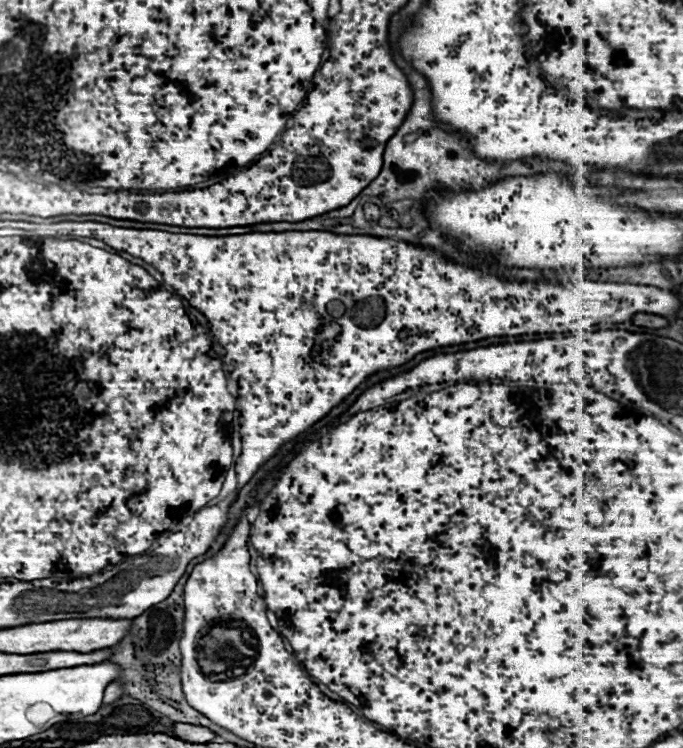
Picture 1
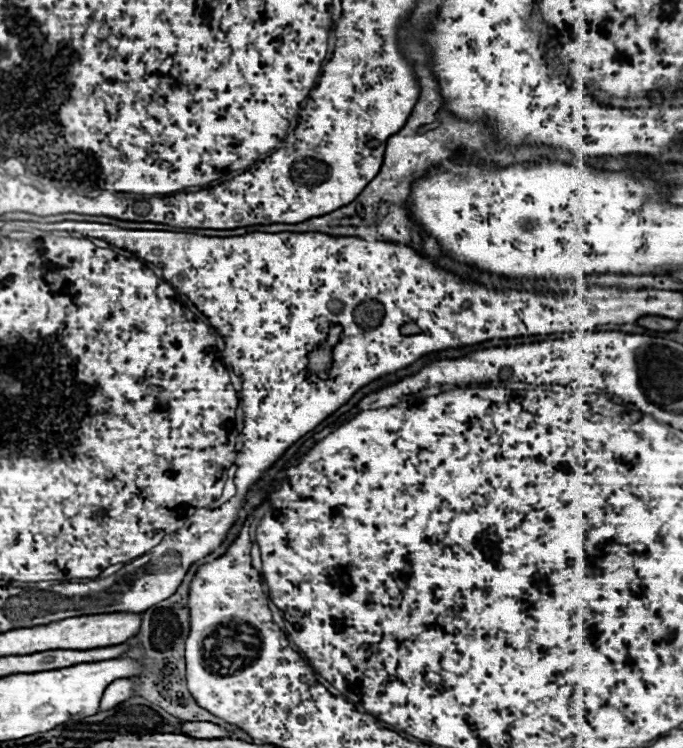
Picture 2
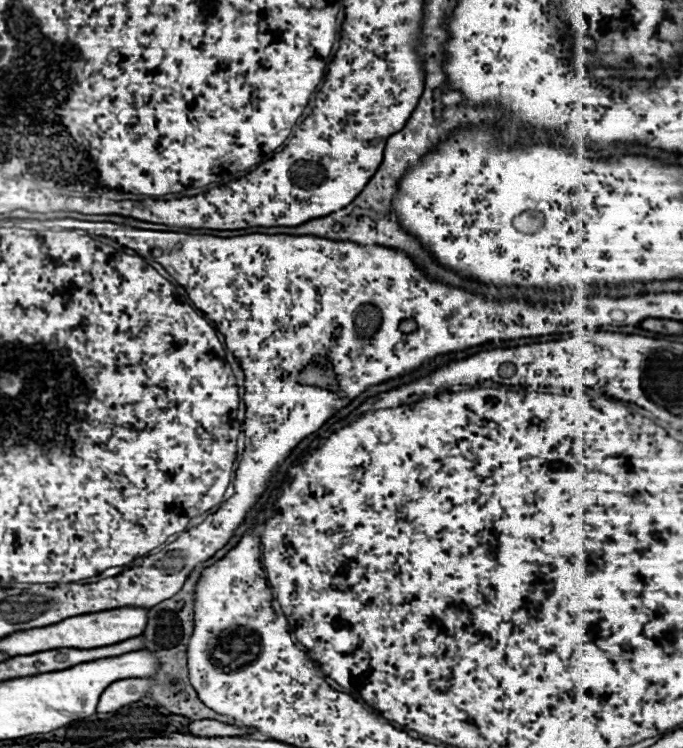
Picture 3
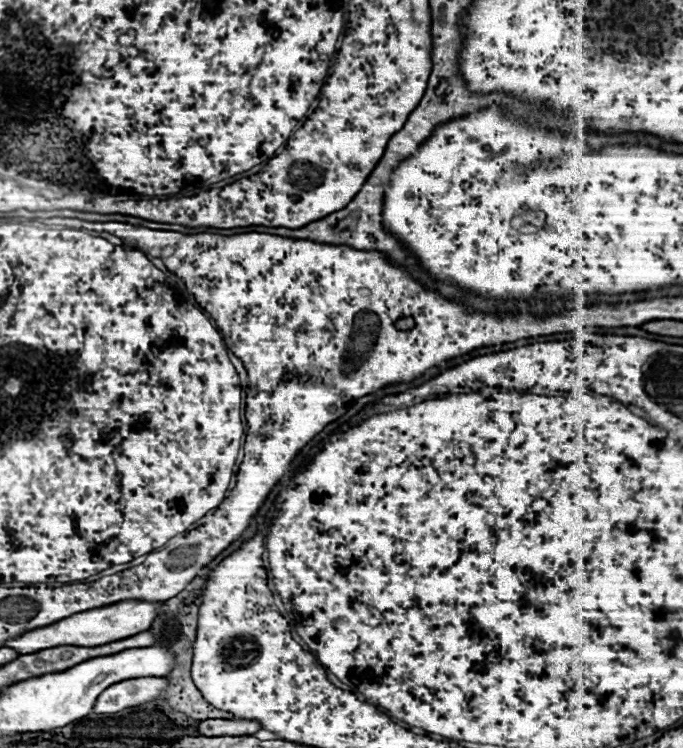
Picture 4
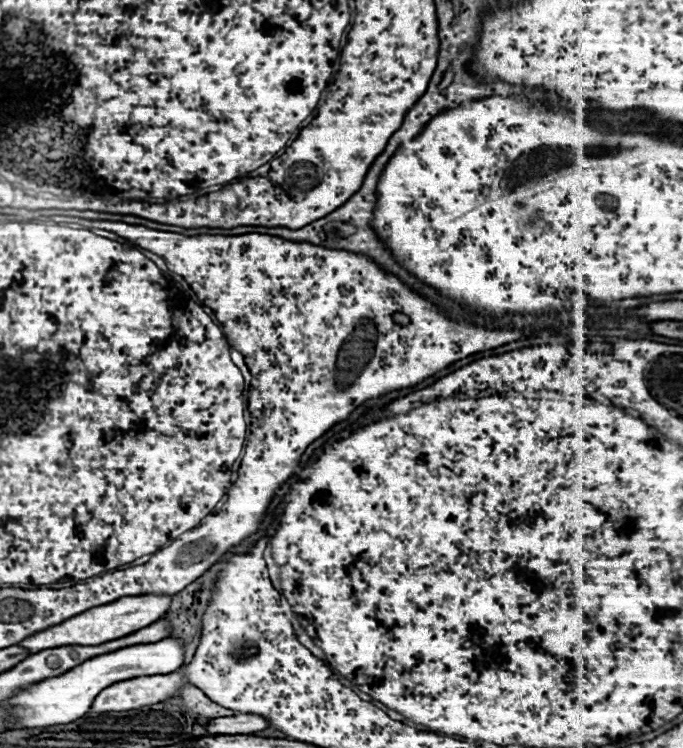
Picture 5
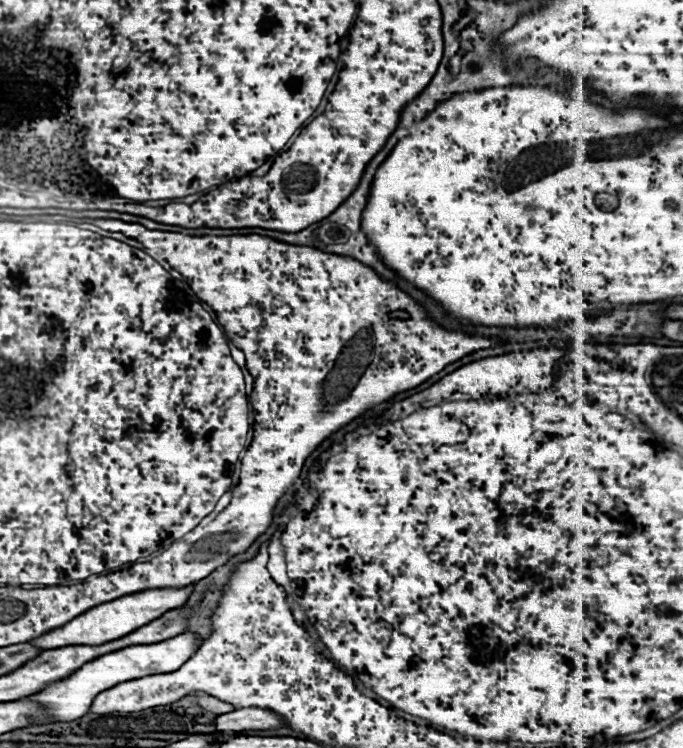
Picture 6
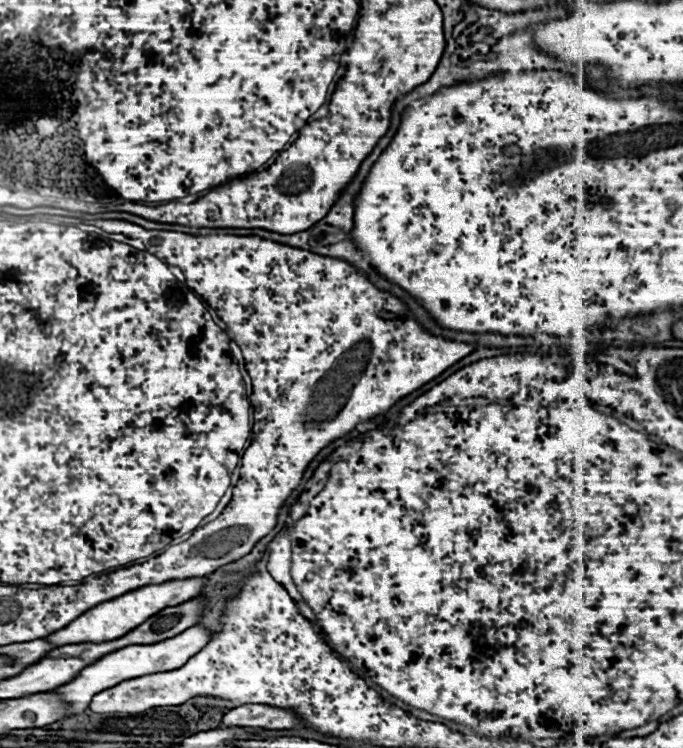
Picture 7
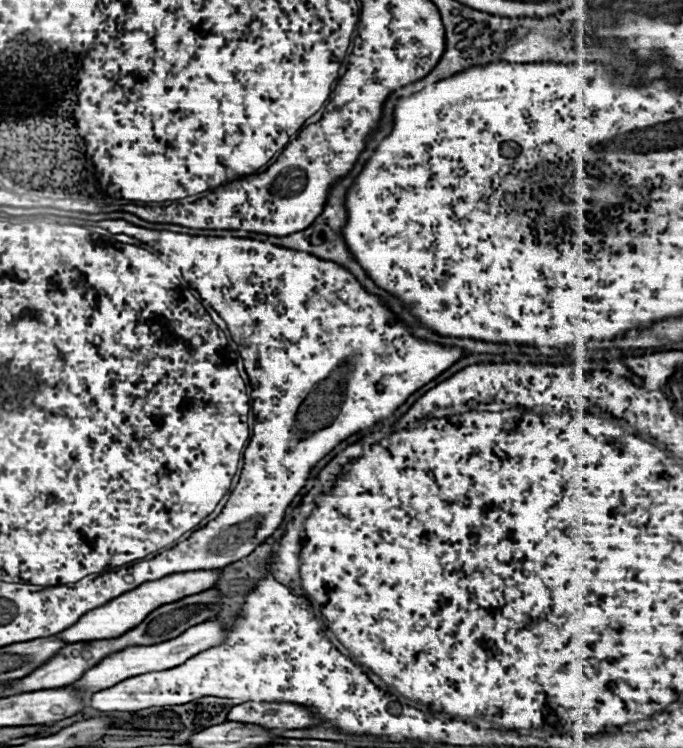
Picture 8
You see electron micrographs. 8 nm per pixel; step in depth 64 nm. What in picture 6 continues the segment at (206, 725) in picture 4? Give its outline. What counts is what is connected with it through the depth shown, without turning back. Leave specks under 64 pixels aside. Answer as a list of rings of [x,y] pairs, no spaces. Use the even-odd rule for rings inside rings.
[[[238,708],[230,714],[216,718],[218,732],[246,732],[246,730],[270,730],[284,726],[280,714],[264,708]]]

